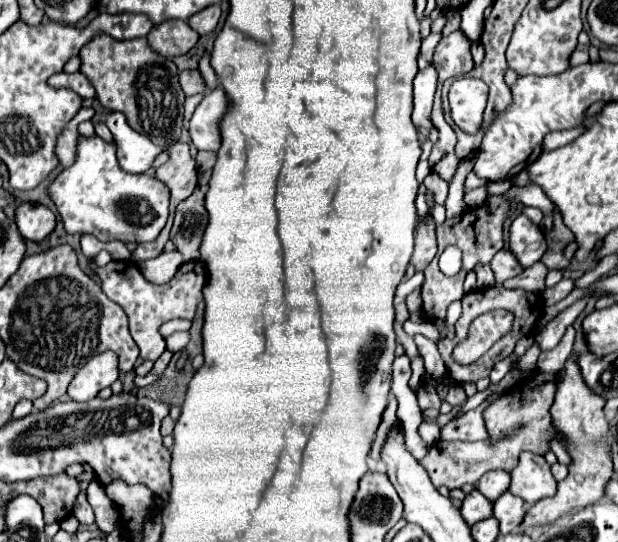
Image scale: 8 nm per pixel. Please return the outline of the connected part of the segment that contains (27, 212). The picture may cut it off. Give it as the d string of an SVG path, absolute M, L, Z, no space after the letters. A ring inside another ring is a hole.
M22 202L16 208L16 224L20 234L26 240L42 242L46 236L56 226L56 216L44 206L44 204L34 204L34 202Z

